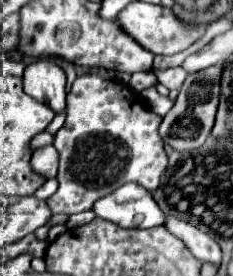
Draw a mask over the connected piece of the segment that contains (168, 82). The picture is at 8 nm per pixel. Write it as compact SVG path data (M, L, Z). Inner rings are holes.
M173 67L165 71L155 71L155 73L157 73L157 81L167 89L181 89L183 81L187 79L187 73L183 67Z

